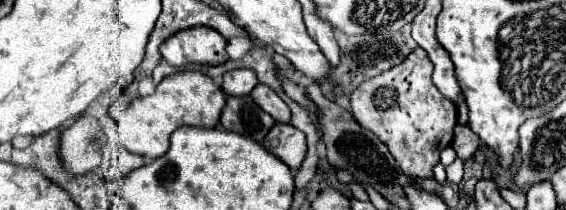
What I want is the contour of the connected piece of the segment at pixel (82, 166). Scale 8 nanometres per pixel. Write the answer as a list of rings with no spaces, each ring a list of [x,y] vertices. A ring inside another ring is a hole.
[[[80,115],[72,127],[62,133],[60,155],[64,167],[76,175],[88,173],[100,165],[100,149],[106,145],[106,135],[98,121]]]

